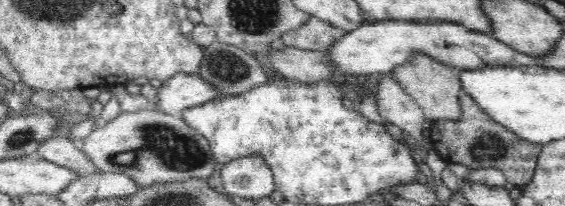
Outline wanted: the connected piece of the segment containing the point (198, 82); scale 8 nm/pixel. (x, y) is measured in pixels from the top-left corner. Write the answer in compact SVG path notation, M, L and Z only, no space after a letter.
M179 72L157 89L157 108L169 115L179 115L189 106L219 99L219 90L197 73Z

